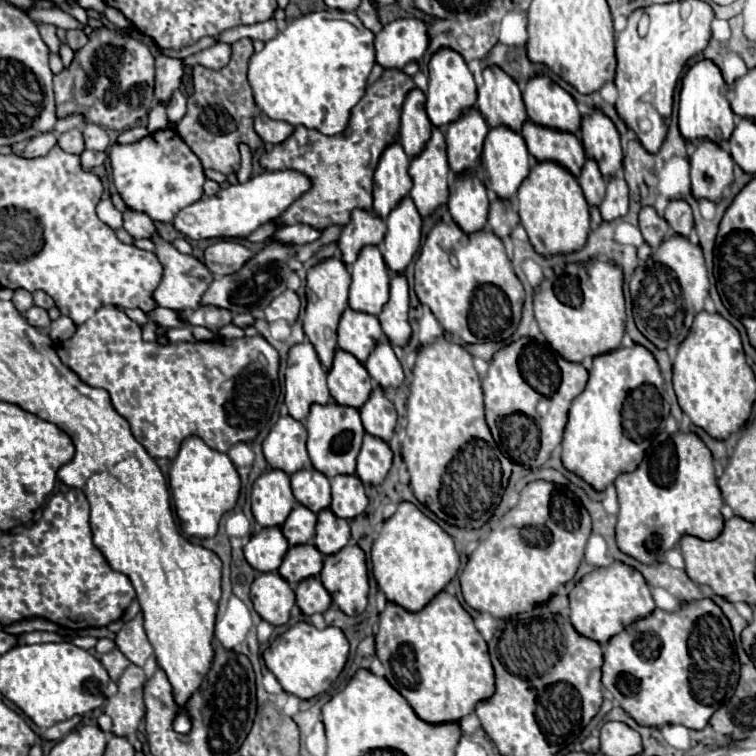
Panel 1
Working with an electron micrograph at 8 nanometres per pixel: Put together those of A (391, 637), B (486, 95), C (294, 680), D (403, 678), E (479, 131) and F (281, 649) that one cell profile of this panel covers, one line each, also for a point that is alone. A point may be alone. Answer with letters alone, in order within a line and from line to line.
A D
B
C F
E

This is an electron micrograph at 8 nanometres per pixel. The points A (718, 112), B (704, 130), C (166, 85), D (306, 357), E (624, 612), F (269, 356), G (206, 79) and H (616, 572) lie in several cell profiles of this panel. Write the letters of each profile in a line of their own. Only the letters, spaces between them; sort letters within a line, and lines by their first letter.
A B
C
D
E H
F
G

